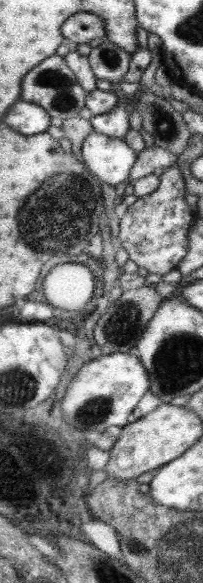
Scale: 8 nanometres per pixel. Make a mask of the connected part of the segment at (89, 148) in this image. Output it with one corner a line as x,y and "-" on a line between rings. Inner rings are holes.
93,130
83,140
82,158
87,169
102,182
123,187
137,155
124,139
118,140

